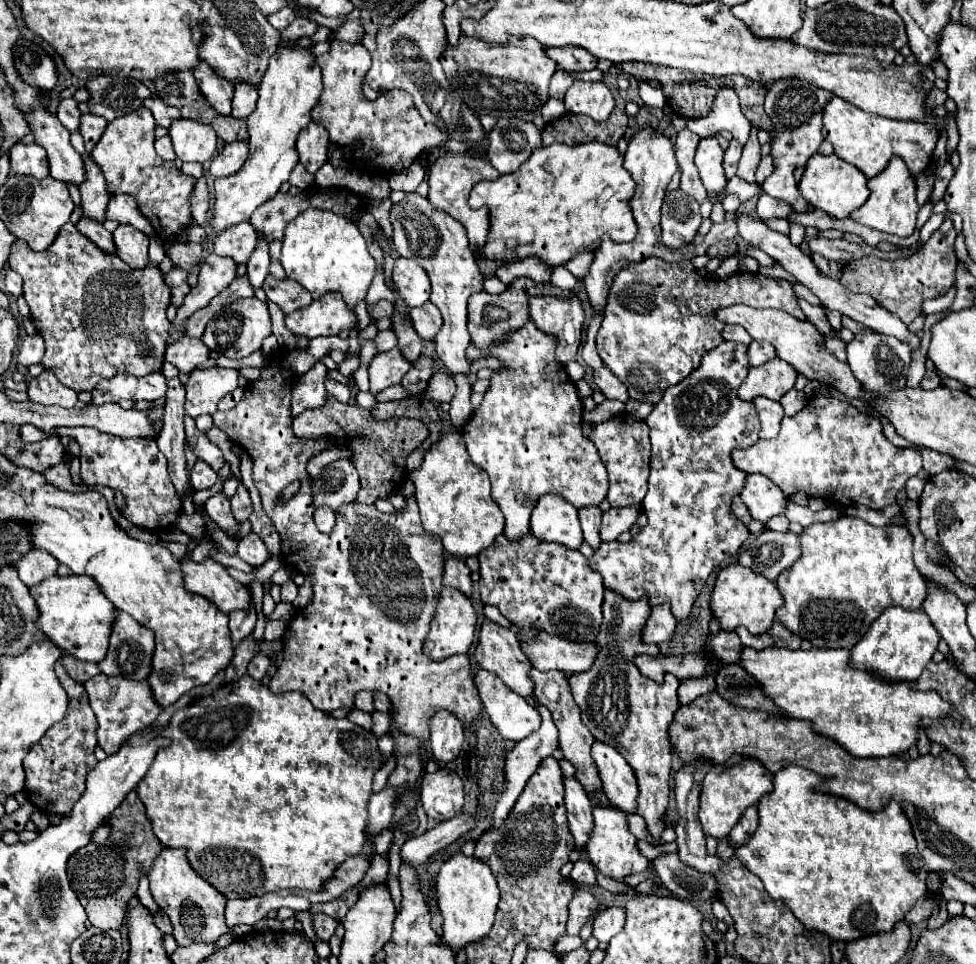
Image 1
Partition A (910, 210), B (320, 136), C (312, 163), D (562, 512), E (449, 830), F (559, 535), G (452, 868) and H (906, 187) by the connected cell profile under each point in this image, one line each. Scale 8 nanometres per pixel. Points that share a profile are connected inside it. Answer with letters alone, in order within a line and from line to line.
A H
B C
D F
E
G

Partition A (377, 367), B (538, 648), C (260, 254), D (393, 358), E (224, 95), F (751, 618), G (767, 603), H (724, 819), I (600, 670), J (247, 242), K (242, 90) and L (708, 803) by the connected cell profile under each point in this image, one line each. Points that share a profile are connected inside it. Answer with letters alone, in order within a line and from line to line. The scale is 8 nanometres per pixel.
A D
B
C
E
F G
H L
I
J
K

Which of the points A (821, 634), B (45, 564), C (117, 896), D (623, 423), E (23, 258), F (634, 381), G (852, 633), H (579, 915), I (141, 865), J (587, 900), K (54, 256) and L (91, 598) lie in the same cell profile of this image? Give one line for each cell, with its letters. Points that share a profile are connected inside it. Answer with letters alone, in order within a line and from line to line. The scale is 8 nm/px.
A G
B
C I
D
E K
F
H J
L

